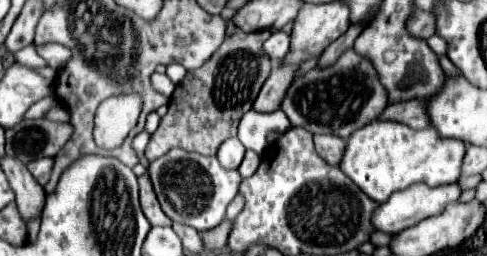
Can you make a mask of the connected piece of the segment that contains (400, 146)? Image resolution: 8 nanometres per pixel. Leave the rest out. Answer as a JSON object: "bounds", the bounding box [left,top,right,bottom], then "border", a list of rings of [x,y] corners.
{"bounds":[338,120,464,204],"border":[[[374,120],[348,138],[338,166],[366,196],[380,204],[386,202],[392,192],[406,190],[418,182],[428,186],[458,182],[464,150],[464,142],[440,138],[434,128],[412,130],[398,122]]]}

